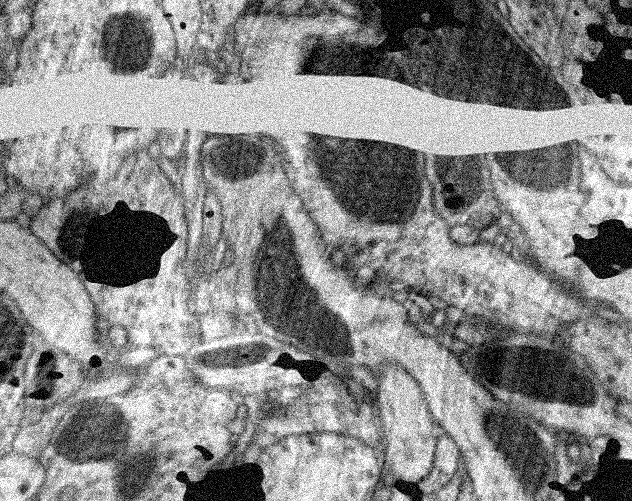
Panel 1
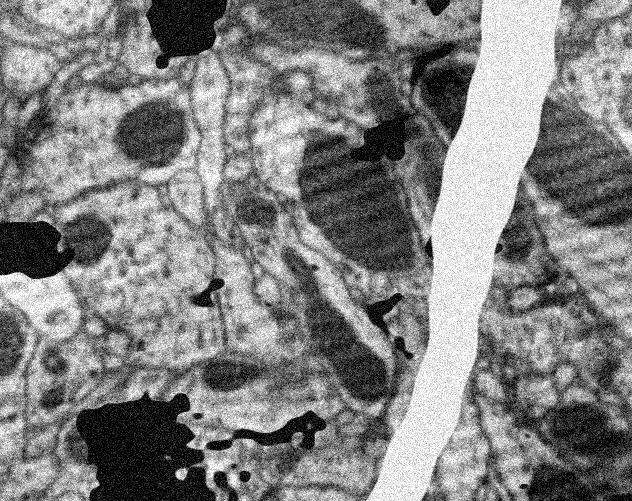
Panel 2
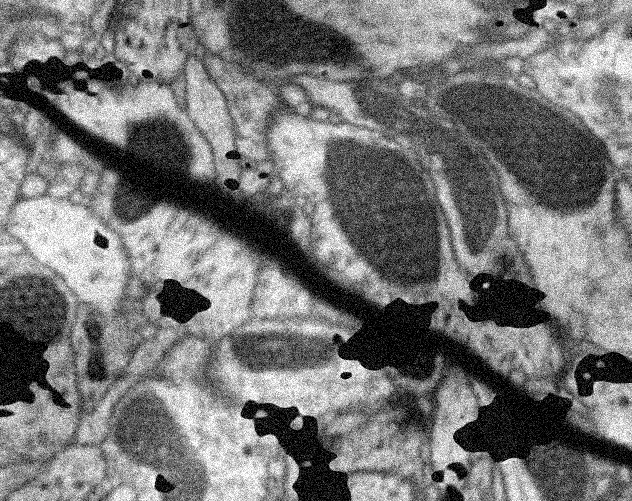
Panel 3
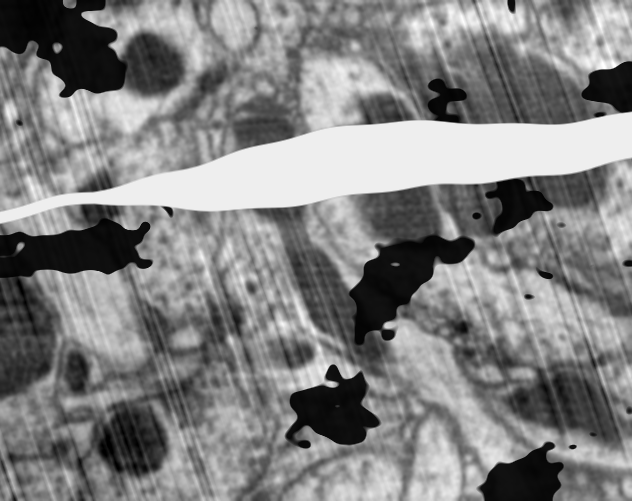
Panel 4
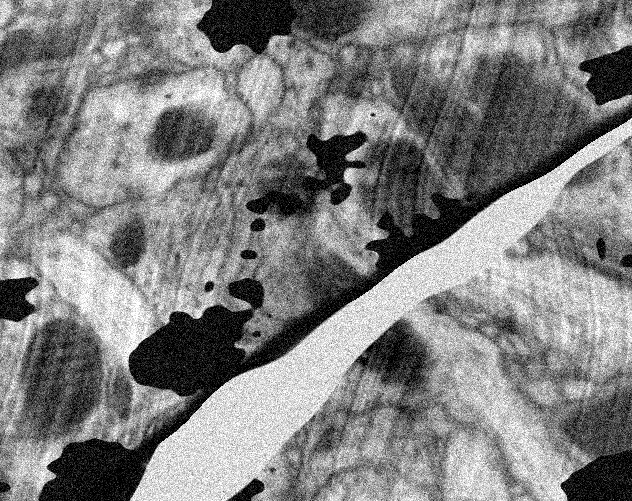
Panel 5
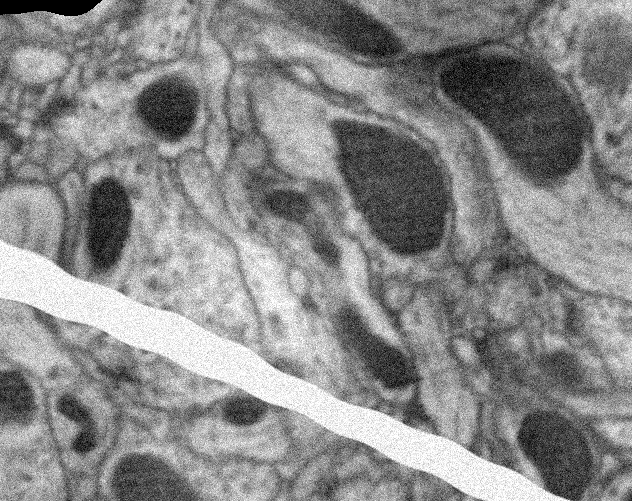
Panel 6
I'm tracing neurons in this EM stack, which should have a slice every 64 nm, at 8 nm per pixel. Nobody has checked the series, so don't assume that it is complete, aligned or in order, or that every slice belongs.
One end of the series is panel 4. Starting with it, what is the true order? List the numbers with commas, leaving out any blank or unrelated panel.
4, 5, 1, 3, 2, 6

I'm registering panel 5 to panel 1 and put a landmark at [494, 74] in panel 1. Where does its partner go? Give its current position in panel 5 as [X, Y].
[538, 138]

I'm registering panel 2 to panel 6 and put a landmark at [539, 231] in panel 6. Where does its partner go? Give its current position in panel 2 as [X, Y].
[596, 270]

